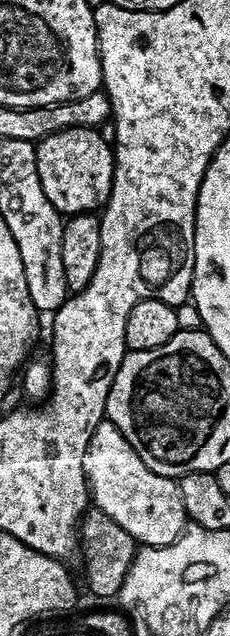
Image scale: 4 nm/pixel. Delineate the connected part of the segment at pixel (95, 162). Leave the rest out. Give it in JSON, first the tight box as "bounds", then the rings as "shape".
{"bounds":[36,128,113,217],"shape":[[[68,128],[43,138],[36,145],[43,194],[66,217],[96,213],[109,200],[113,185],[113,145],[101,134],[95,128]]]}

